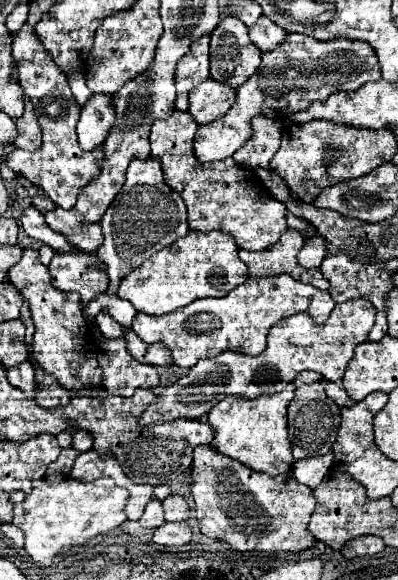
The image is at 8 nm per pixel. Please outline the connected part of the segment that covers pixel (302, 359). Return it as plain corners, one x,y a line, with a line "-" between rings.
355,299
337,303
331,317
319,325
311,321
309,313
297,313
279,321
267,335
267,349
259,357
247,357
245,353
219,353
207,361
199,361
177,383
169,385
159,399
143,413
141,425
157,421
173,421
177,417
197,419
205,415
213,403
227,395
241,395
253,399
257,395
273,395
281,391
281,383
291,383
299,371
311,369
321,373
327,381
339,383
343,379
347,361
353,357
355,345
369,339
369,331
375,323
375,307
371,301

